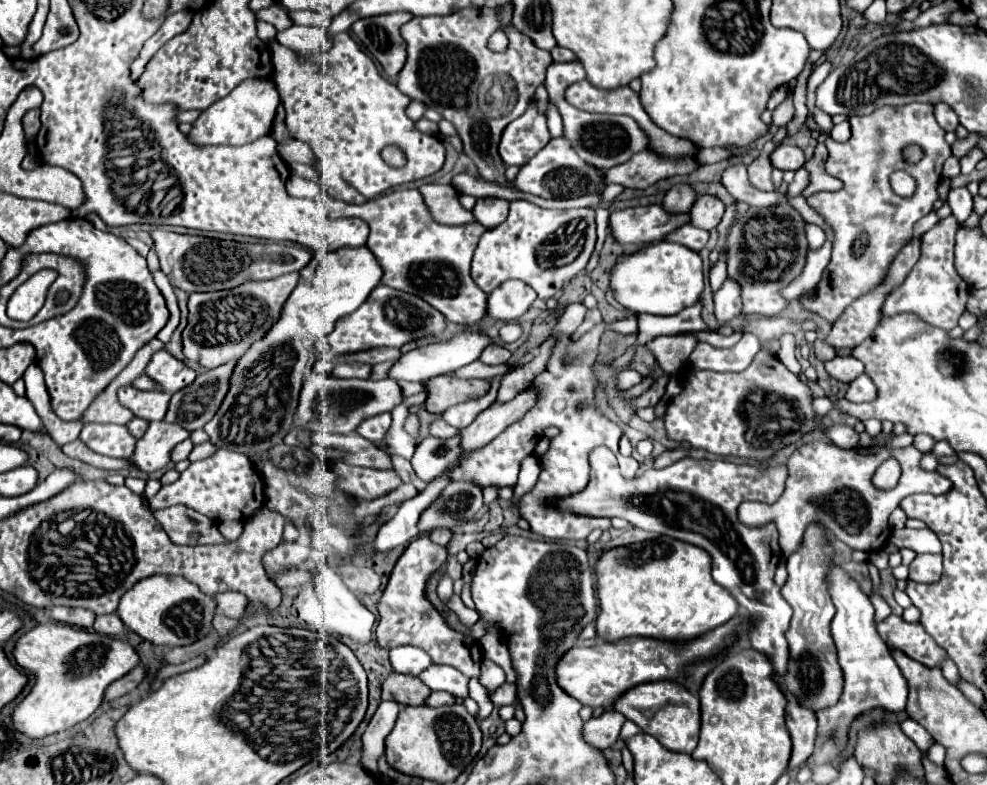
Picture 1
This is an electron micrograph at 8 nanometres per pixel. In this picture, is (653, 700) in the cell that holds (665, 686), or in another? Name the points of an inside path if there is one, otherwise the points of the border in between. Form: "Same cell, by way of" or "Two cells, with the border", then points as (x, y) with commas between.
Same cell, by way of (658, 695), (656, 701)

